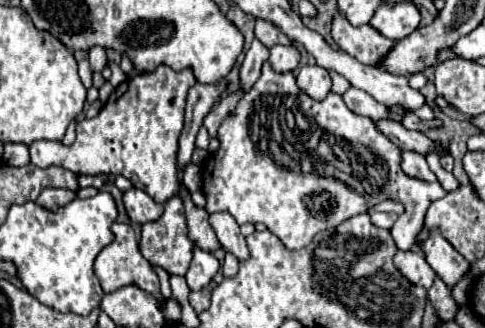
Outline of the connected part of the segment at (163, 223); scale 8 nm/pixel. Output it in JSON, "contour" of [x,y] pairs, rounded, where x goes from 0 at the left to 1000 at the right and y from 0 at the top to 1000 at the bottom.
{"contour":[[[361,591],[357,604],[348,604],[340,616],[340,646],[324,677],[307,677],[295,683],[295,713],[291,713],[291,774],[311,799],[324,805],[332,817],[340,817],[348,835],[369,835],[381,841],[394,780],[398,780],[398,738],[386,726],[386,683],[381,683],[381,634],[377,634],[377,610],[369,604],[369,591]]]}

